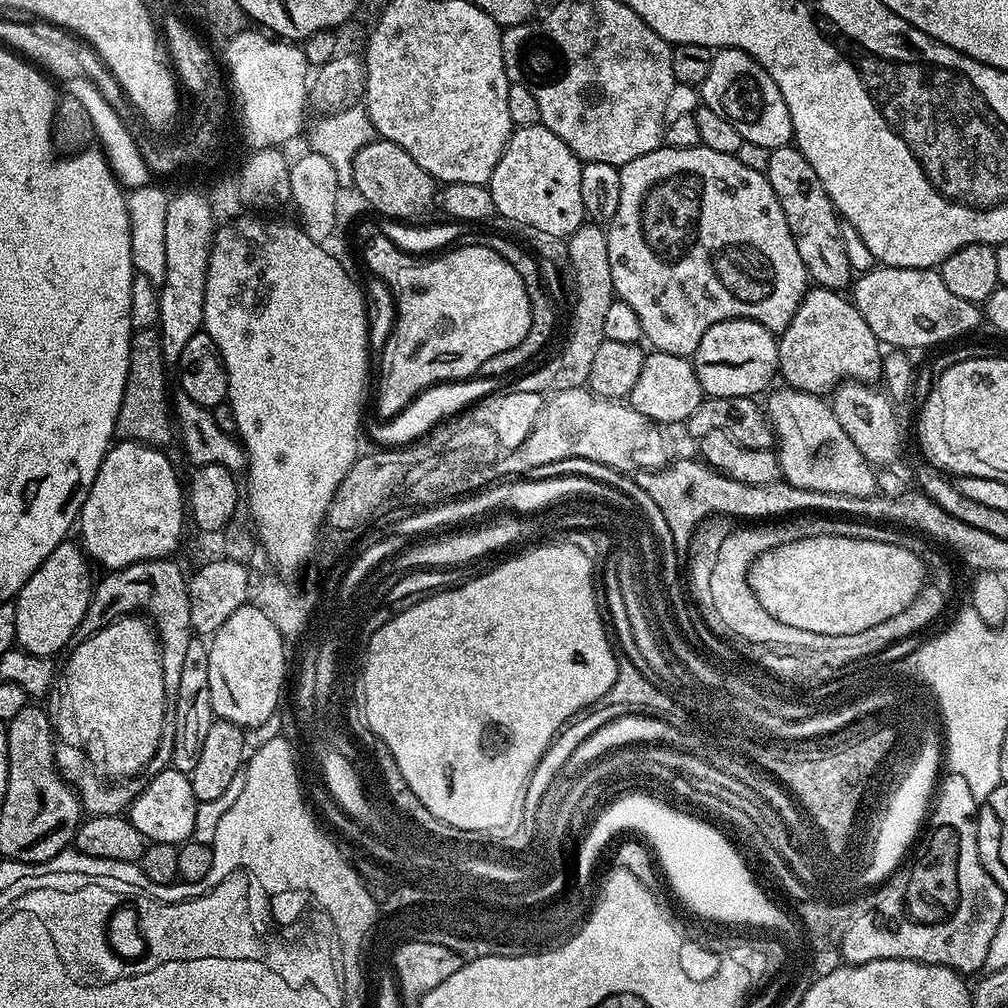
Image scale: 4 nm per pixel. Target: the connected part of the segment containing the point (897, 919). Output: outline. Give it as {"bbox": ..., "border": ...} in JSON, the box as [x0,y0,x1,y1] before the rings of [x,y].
{"bbox":[838,771,1006,974],"border":[[[949,771],[947,775],[935,789],[926,827],[914,851],[871,893],[871,899],[849,920],[838,949],[839,955],[844,955],[848,964],[865,964],[875,960],[913,960],[946,966],[961,974],[979,973],[985,967],[990,942],[1002,919],[1006,894],[998,882],[990,878],[980,861],[976,837],[978,802],[974,794],[970,794],[970,786],[962,774]]]}

